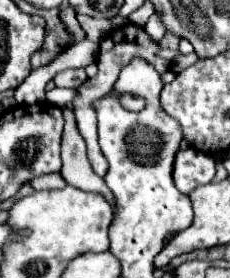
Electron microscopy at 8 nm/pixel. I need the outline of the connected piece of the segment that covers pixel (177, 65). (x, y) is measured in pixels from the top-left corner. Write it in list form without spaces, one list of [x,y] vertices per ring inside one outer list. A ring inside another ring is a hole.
[[[193,52],[193,54],[187,54],[187,56],[183,56],[183,54],[177,54],[173,60],[171,60],[171,70],[173,72],[181,72],[183,68],[187,68],[187,66],[191,66],[191,64],[195,64],[199,60],[199,56]]]

